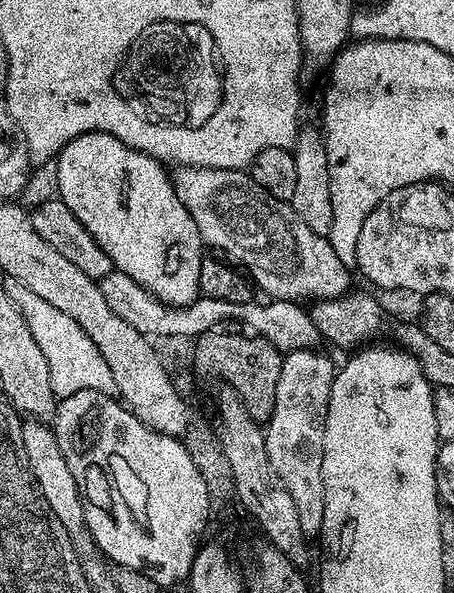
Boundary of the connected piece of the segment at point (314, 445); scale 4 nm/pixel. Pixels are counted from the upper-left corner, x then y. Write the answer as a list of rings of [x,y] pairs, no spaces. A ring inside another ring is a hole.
[[[321,349],[288,352],[279,369],[275,409],[263,427],[271,469],[291,493],[306,537],[320,536],[323,525],[323,429],[334,374],[335,363]]]

